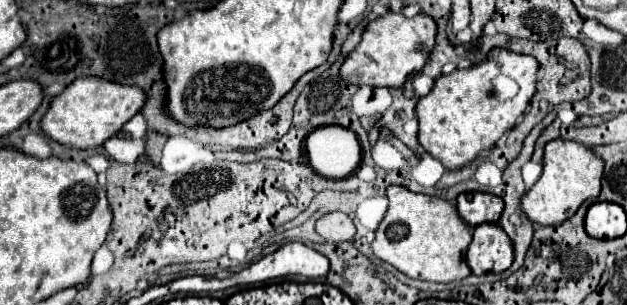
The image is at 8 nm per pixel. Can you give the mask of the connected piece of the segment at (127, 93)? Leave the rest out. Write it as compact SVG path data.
M94 76L76 78L50 102L46 114L40 120L40 128L46 136L62 146L70 144L72 148L80 150L98 148L108 138L112 138L134 114L140 112L144 100L146 94L138 86L122 86Z

